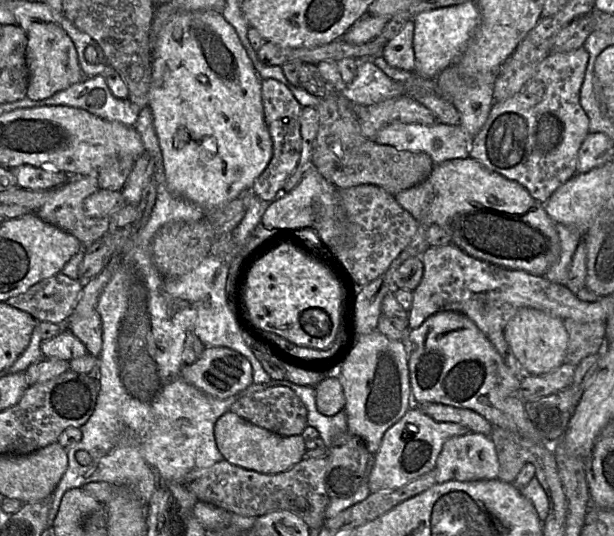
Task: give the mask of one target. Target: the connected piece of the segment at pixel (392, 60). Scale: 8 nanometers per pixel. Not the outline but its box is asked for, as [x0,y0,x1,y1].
[381,20,416,73]

